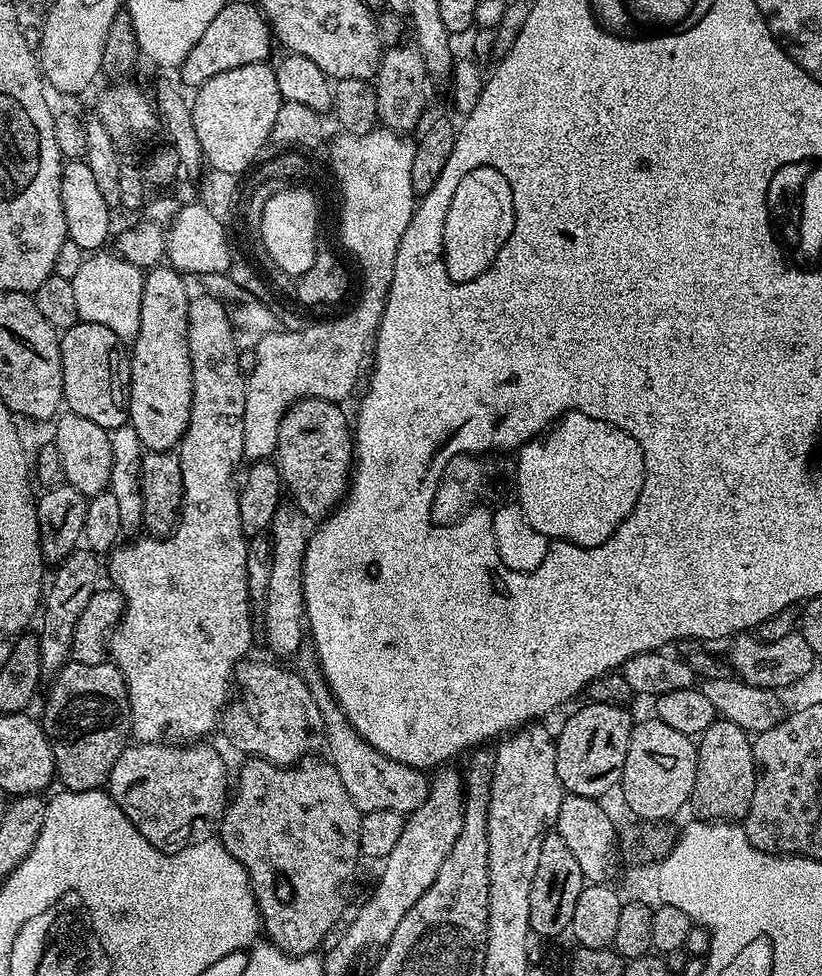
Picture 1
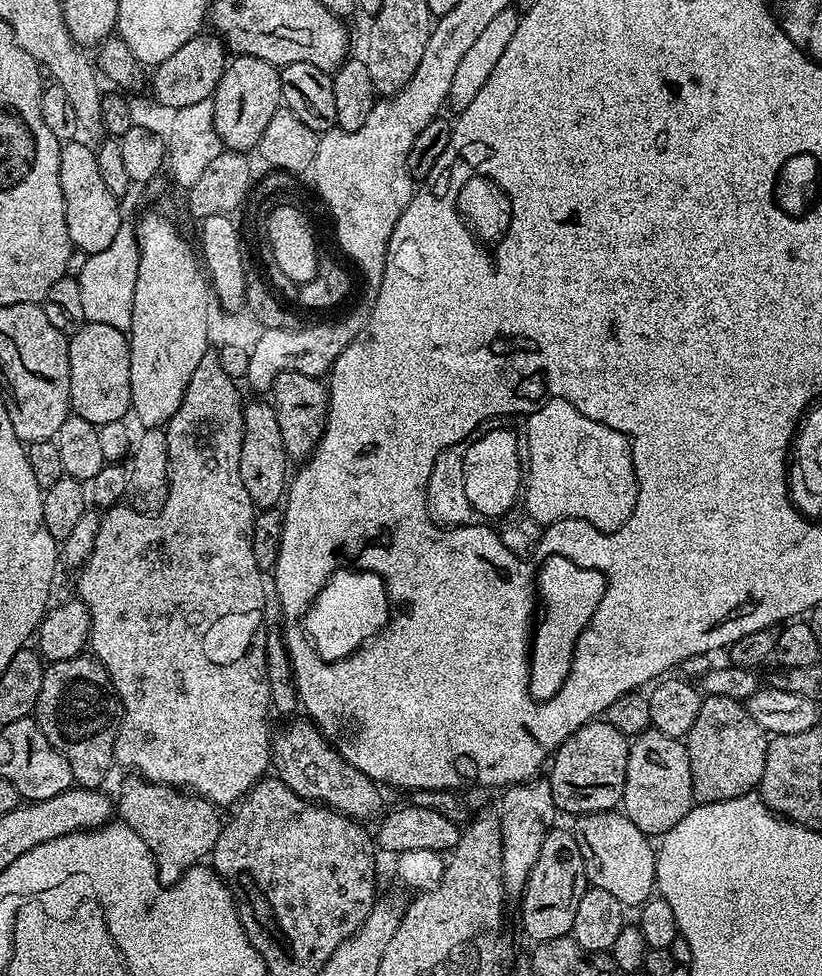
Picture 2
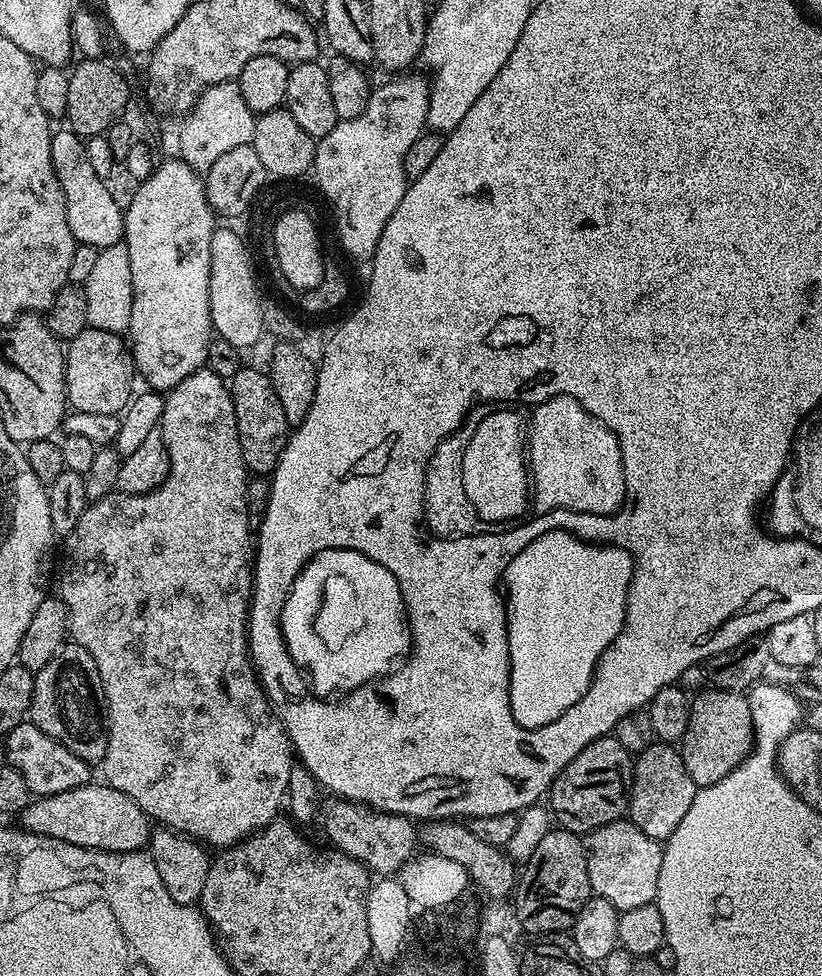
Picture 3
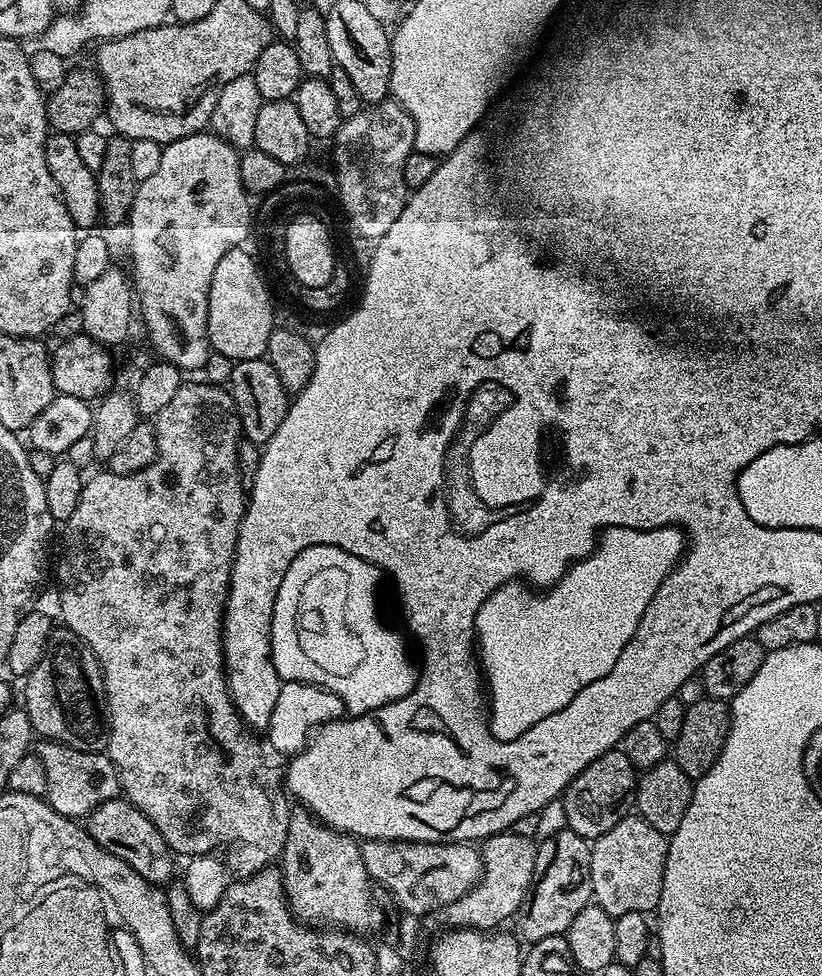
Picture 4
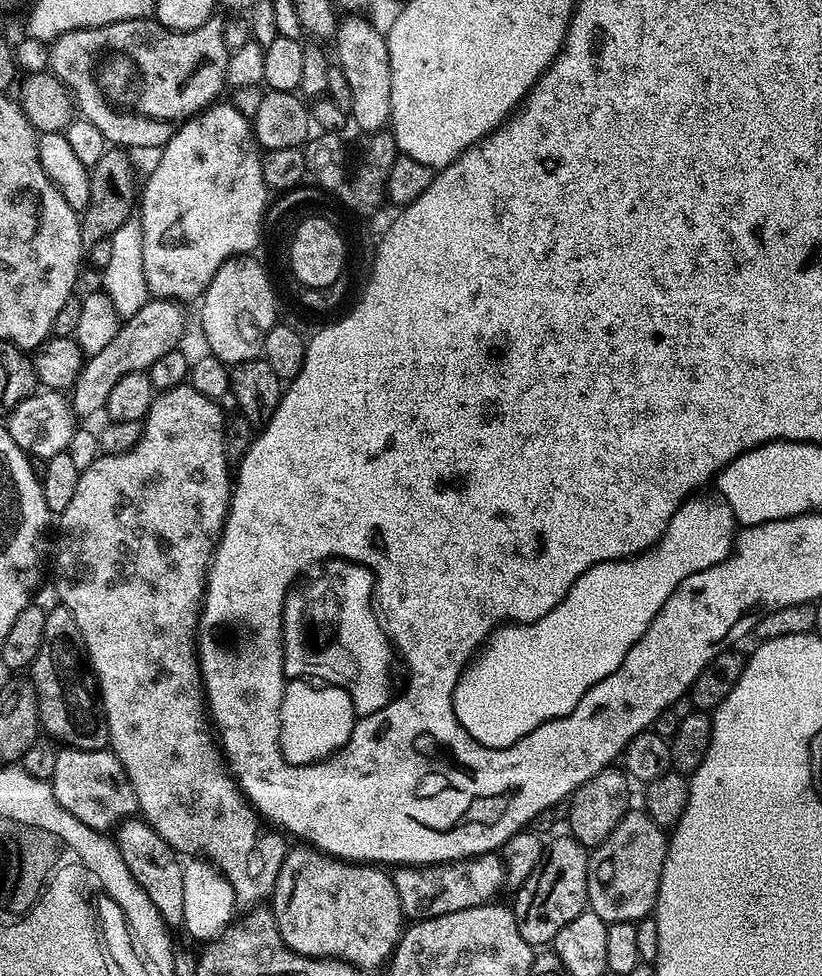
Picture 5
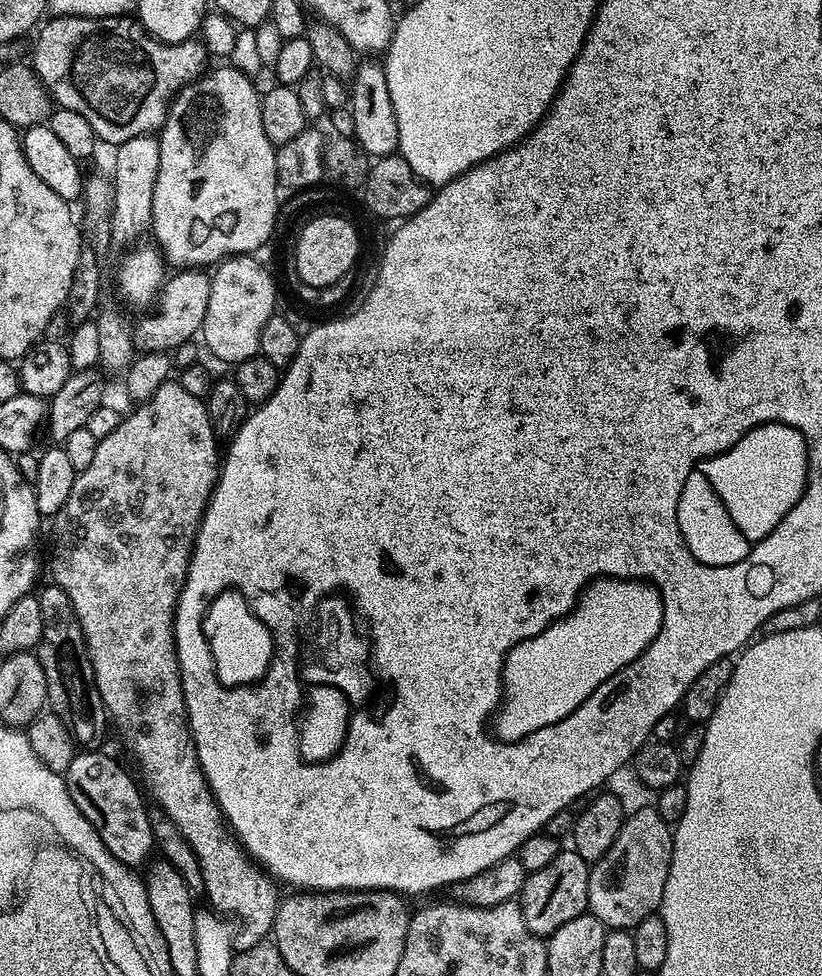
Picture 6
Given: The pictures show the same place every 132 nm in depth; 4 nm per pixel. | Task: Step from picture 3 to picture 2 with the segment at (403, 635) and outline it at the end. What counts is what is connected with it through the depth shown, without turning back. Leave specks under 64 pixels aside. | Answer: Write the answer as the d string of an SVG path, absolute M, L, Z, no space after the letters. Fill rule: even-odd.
M340 560L340 564L324 576L324 582L317 589L316 603L308 608L301 620L306 634L318 632L320 638L326 636L326 642L314 649L315 655L329 662L345 660L379 632L392 628L392 620L396 620L396 604L392 604L392 588L388 588L388 576L384 576L384 572L368 568L368 564L356 564L356 560ZM348 628L354 628L354 640L346 640L352 638L346 636Z

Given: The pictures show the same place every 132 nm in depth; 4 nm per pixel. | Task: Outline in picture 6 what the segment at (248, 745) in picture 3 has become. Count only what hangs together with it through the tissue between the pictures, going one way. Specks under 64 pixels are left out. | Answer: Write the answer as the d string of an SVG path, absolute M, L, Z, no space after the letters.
M169 378L159 386L158 390L154 391L152 397L137 403L135 407L136 409L129 416L127 414L121 419L120 425L116 429L98 439L98 450L94 450L94 458L90 461L90 466L86 466L86 470L76 474L76 481L70 490L70 498L66 498L66 506L62 506L62 510L57 512L54 517L56 545L52 548L51 579L67 594L74 606L74 614L82 626L82 634L88 644L88 653L94 666L98 694L102 698L104 708L115 723L116 720L120 723L125 738L132 743L132 748L136 751L136 758L140 762L140 768L144 771L149 786L152 787L152 796L156 799L153 801L159 808L166 810L166 814L170 814L170 818L174 818L174 826L178 826L178 830L182 830L182 838L186 838L186 842L190 842L190 850L194 850L194 854L202 866L202 882L204 883L206 900L209 900L218 911L229 912L230 915L237 916L241 920L240 929L237 927L234 932L235 951L245 952L261 943L273 931L278 905L277 885L253 864L244 849L240 847L239 840L230 831L224 817L220 814L216 800L212 797L212 792L208 789L208 783L196 757L192 732L188 728L188 711L182 694L182 678L178 670L176 643L172 634L172 618L176 611L176 602L180 597L184 578L188 573L188 559L192 556L192 544L196 540L196 532L200 529L200 519L204 516L208 499L212 496L212 490L216 486L216 477L220 474L222 452L221 449L216 449L218 437L210 426L207 403L201 397L190 394L190 390L186 390L175 379Z

